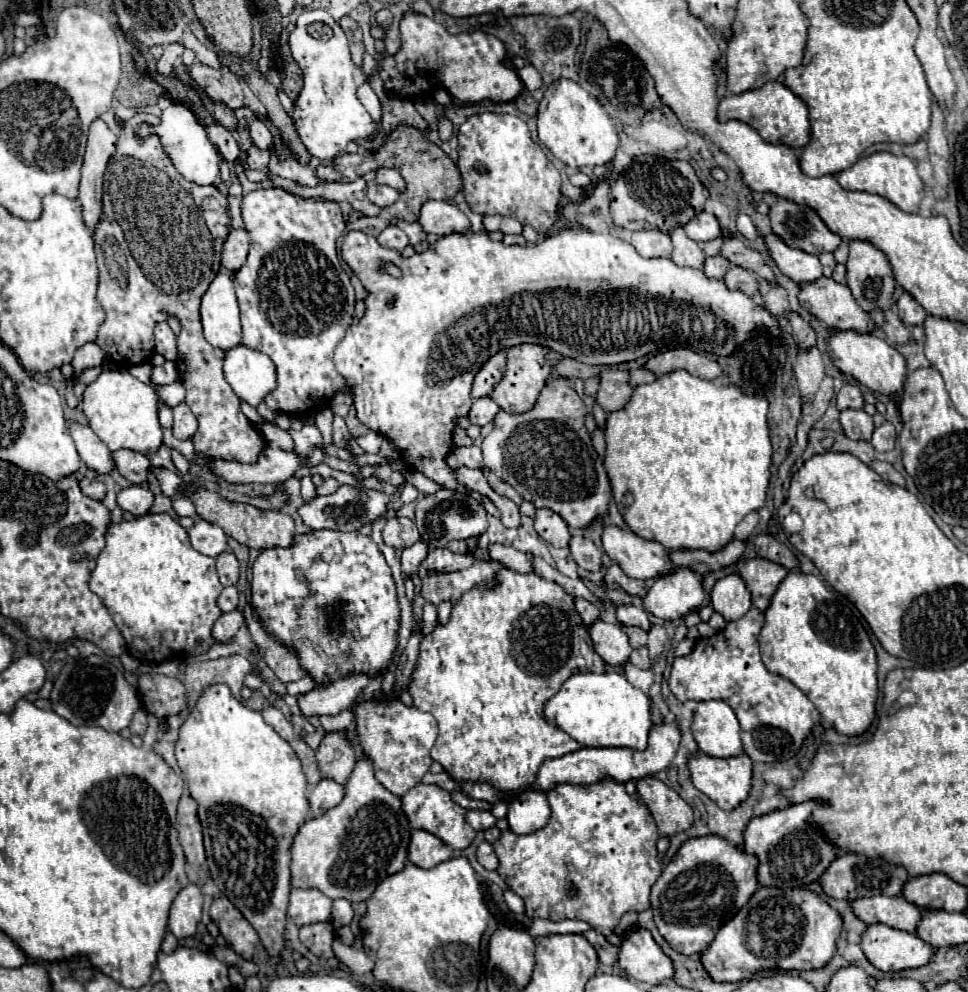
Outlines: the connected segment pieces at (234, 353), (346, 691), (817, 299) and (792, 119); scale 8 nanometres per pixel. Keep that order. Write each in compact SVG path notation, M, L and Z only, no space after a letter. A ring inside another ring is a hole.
M245 345L225 353L223 373L235 395L251 407L257 407L277 385L271 357Z
M357 675L333 681L325 687L315 687L299 699L299 709L303 715L339 715L355 703L369 681L367 675Z
M831 277L803 283L799 291L799 303L829 329L871 333L875 327L869 315L853 299L849 287L833 281Z
M769 81L759 89L751 89L741 93L739 97L727 95L719 103L719 119L729 121L729 119L739 119L749 123L759 131L759 135L771 143L783 143L795 149L801 149L809 143L811 139L811 129L809 129L809 109L801 97L797 97L787 85L781 81Z

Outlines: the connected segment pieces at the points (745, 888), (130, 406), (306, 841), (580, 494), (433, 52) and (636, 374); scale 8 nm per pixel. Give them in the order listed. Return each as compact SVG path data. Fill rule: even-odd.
M707 835L707 837L693 837L691 841L685 841L679 851L671 857L669 865L663 869L661 877L651 889L651 909L655 915L655 923L659 933L669 941L673 949L677 949L683 955L701 953L707 949L707 945L713 941L719 925L729 921L755 893L757 889L757 857L751 853L745 853L741 847L731 845L723 837Z
M107 371L101 373L97 381L87 385L81 401L81 409L89 421L89 427L97 437L111 449L133 449L143 455L153 453L163 443L163 431L157 417L159 397L155 389L129 371Z
M359 757L355 763L355 769L351 777L345 783L345 797L339 805L327 809L323 815L307 819L293 841L291 847L291 885L301 889L319 889L331 899L349 899L353 903L367 901L371 893L377 889L377 885L393 875L399 873L407 863L407 849L411 841L411 827L407 825L407 817L401 809L401 799L395 797L391 791L387 791L373 775L373 765L367 761L367 757Z
M551 375L541 389L535 407L519 415L499 411L493 421L493 431L483 439L481 445L483 463L489 471L493 471L501 481L509 483L525 501L533 503L535 507L547 507L559 513L567 521L567 525L575 529L585 529L595 519L605 517L609 513L609 501L613 497L603 459L591 445L591 435L585 427L585 415L585 403L569 385L569 379Z
M407 11L399 23L401 49L395 55L381 59L379 75L383 89L391 97L421 99L443 87L459 103L479 103L491 99L495 103L515 99L521 93L521 79L517 71L505 65L509 53L495 35L481 30L451 35L443 25L427 15Z
M635 369L635 371L631 371L631 385L633 385L633 387L643 385L643 383L651 383L651 381L655 381L655 379L657 379L655 373L651 373L651 371L647 371L647 369Z

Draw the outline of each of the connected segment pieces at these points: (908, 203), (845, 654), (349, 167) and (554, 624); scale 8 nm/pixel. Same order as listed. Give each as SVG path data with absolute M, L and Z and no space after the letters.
M890 143L890 151L881 151L881 153L873 153L869 157L859 159L855 165L851 165L849 169L843 169L837 175L837 181L843 189L851 189L851 191L867 191L867 193L875 193L881 195L885 199L889 199L891 203L895 203L899 209L907 211L907 213L917 213L919 211L919 203L925 197L925 185L917 173L917 165L911 157L907 157L903 153L905 145Z
M789 573L783 579L771 599L769 609L765 611L765 627L761 629L759 645L767 669L777 675L783 675L793 685L797 685L837 733L857 737L871 727L879 695L877 655L873 643L861 625L857 607L839 593L831 591L819 577L805 573Z
M397 127L385 139L385 143L379 151L375 151L371 155L343 153L343 155L335 157L335 161L331 165L317 167L315 173L321 181L349 183L349 181L359 179L359 175L365 175L367 171L375 171L375 169L381 169L381 167L391 167L391 169L397 169L401 173L401 177L407 181L405 195L401 195L401 199L397 199L397 203L393 203L391 207L385 207L377 217L369 217L367 221L365 221L365 217L359 217L357 221L348 222L346 225L348 231L359 230L367 233L367 235L377 237L395 217L405 219L405 221L417 221L419 219L419 209L425 201L429 201L429 199L445 199L447 201L449 197L455 197L457 191L461 191L461 185L463 185L457 163L453 163L443 149L439 149L429 139L425 139L425 135L415 127Z
M507 567L499 569L499 573L493 577L493 587L491 589L473 587L471 591L467 591L457 601L457 605L453 605L449 623L445 623L445 625L437 623L437 627L429 635L425 635L423 641L421 641L421 653L419 653L417 669L415 669L411 685L409 685L409 695L413 697L413 705L419 711L431 713L437 719L437 723L439 723L439 737L437 737L437 743L431 749L433 761L441 763L443 769L451 777L455 777L459 781L489 781L489 783L493 783L501 791L519 791L523 785L533 783L535 775L539 771L539 765L545 759L561 757L561 755L567 755L567 753L573 753L573 751L581 749L581 745L573 737L569 737L563 729L559 729L557 725L549 723L543 717L543 703L547 703L573 673L579 673L577 669L581 673L587 673L587 671L591 671L591 673L603 673L605 671L605 661L595 653L593 643L589 639L589 633L587 633L587 629L585 629L579 613L575 611L573 597L567 595L557 583L547 581L547 579L539 577L537 573L517 573L517 571L507 569Z

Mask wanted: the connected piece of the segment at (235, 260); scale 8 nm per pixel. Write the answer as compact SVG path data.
M231 229L225 247L223 247L223 255L221 255L221 265L235 273L239 267L243 267L245 259L247 259L247 249L249 249L249 235L245 229Z

